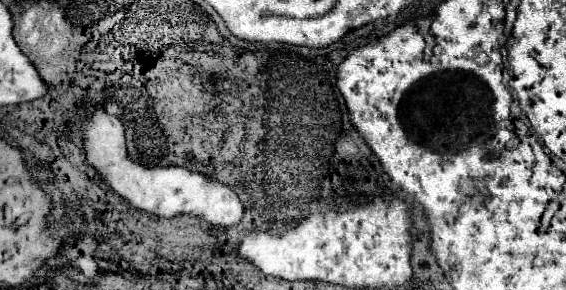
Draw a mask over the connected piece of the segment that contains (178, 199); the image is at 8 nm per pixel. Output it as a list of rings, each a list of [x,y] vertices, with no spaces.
[[[95,110],[83,122],[85,126],[85,152],[87,162],[111,184],[111,188],[127,198],[135,208],[159,214],[159,216],[175,216],[175,214],[191,214],[203,218],[213,226],[231,226],[239,224],[243,218],[243,204],[237,194],[221,184],[215,178],[189,172],[179,166],[169,168],[145,168],[133,164],[125,150],[125,128],[119,118],[105,114],[103,110]]]

